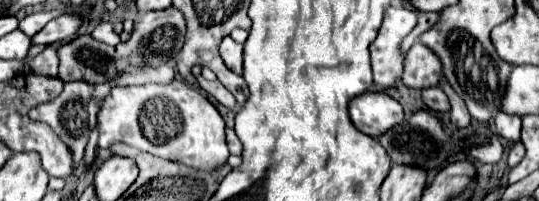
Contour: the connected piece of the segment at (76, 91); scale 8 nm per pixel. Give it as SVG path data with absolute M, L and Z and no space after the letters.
M65 82L63 92L53 98L53 102L41 102L41 106L37 106L35 110L29 112L29 116L33 120L45 122L53 128L53 132L57 132L57 136L69 146L71 154L73 154L73 170L79 166L81 158L83 158L83 150L87 146L89 140L89 132L95 126L95 116L97 116L97 100L103 98L107 92L111 90L111 86L103 86L103 84L87 84L87 82Z

